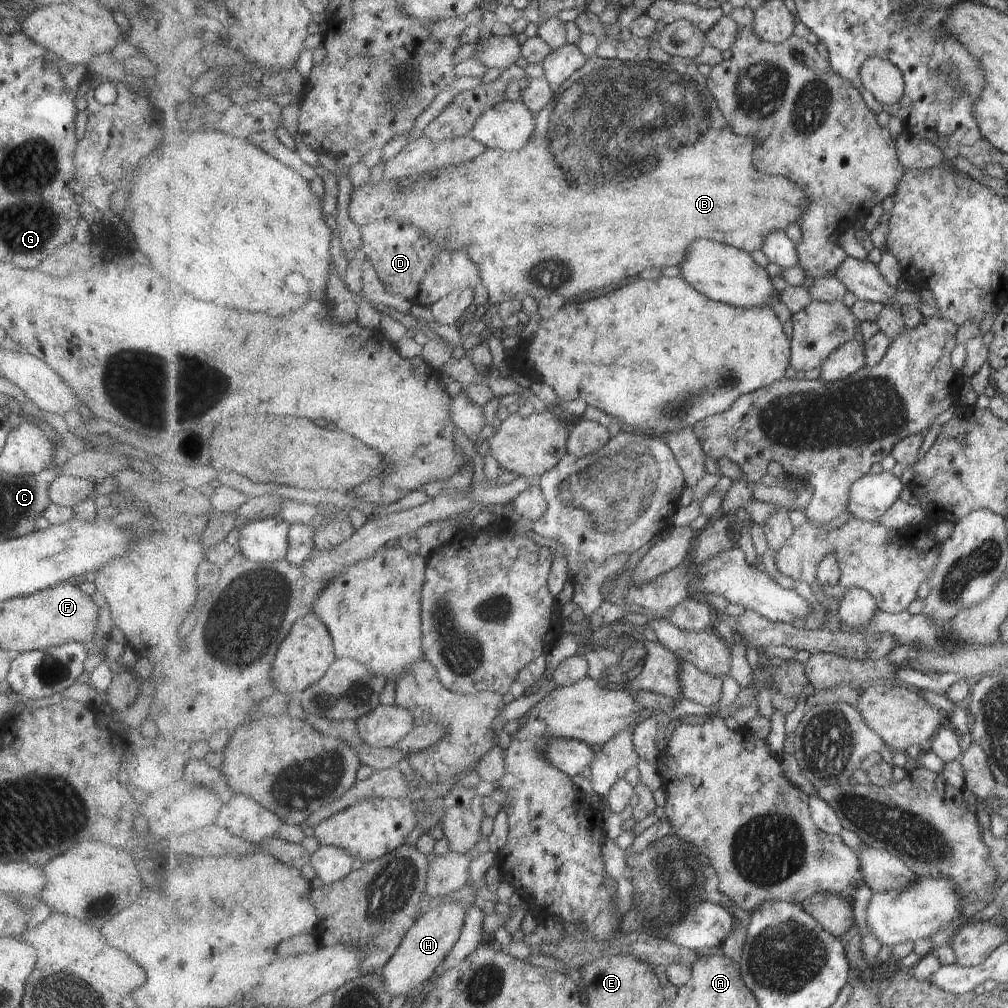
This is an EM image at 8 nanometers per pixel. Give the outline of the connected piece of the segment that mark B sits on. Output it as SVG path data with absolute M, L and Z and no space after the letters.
M590 56L587 64L582 68L573 73L573 76L566 80L563 84L558 85L555 88L553 98L549 101L549 104L541 110L540 113L536 114L536 126L534 130L534 135L532 139L529 140L527 146L522 148L520 151L502 151L501 149L487 149L483 151L479 156L473 157L471 160L455 165L448 166L442 169L437 170L437 175L432 177L419 178L418 181L412 183L409 180L397 180L397 179L387 179L383 176L375 184L371 182L365 183L363 186L357 188L354 187L350 194L350 203L349 203L349 214L353 219L355 224L358 224L360 227L365 225L371 225L375 222L386 221L387 219L393 219L398 223L409 223L413 225L416 229L419 229L425 237L428 237L429 240L434 241L442 249L447 249L448 251L460 251L461 249L467 249L468 255L471 257L471 260L478 266L482 281L484 285L488 288L488 293L490 298L488 299L489 304L503 304L504 300L509 300L511 298L521 299L524 296L532 296L537 301L545 296L553 297L556 294L563 296L565 302L575 302L579 300L593 300L593 296L601 296L601 292L617 292L617 288L621 288L621 284L625 284L625 280L633 280L633 276L641 276L641 272L645 272L647 268L665 268L665 266L679 266L685 258L685 252L687 248L699 240L699 238L711 239L712 241L717 241L718 243L723 243L732 247L737 247L738 249L753 252L753 250L762 250L762 244L764 243L765 237L773 231L784 231L789 223L797 223L797 218L803 216L804 206L808 203L808 197L805 197L805 193L802 188L799 188L796 184L793 184L787 178L782 176L765 176L765 174L759 174L758 169L754 167L754 152L756 151L756 140L753 137L744 137L738 135L728 124L727 118L722 115L720 108L718 107L718 102L715 100L715 97L711 94L709 87L706 86L705 82L701 77L693 79L693 76L686 74L679 75L675 74L670 65L660 65L653 63L642 58L637 58L632 61L622 61L619 59L604 59L600 57Z

